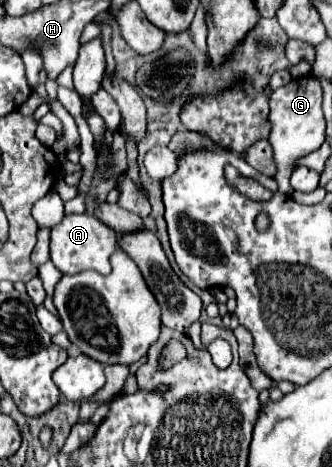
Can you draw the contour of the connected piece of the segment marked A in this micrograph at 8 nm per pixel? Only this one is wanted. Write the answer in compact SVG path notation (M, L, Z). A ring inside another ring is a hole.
M67 214L55 228L51 228L51 262L63 274L77 274L83 270L95 270L99 274L109 274L109 258L115 252L117 234L107 224L89 214Z

